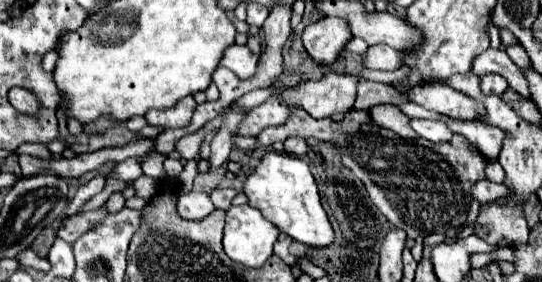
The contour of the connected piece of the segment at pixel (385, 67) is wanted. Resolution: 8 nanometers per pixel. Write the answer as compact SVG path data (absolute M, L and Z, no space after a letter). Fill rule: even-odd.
M373 45L365 51L363 67L379 71L395 71L401 67L401 53L397 53L397 49L391 49L389 45Z

